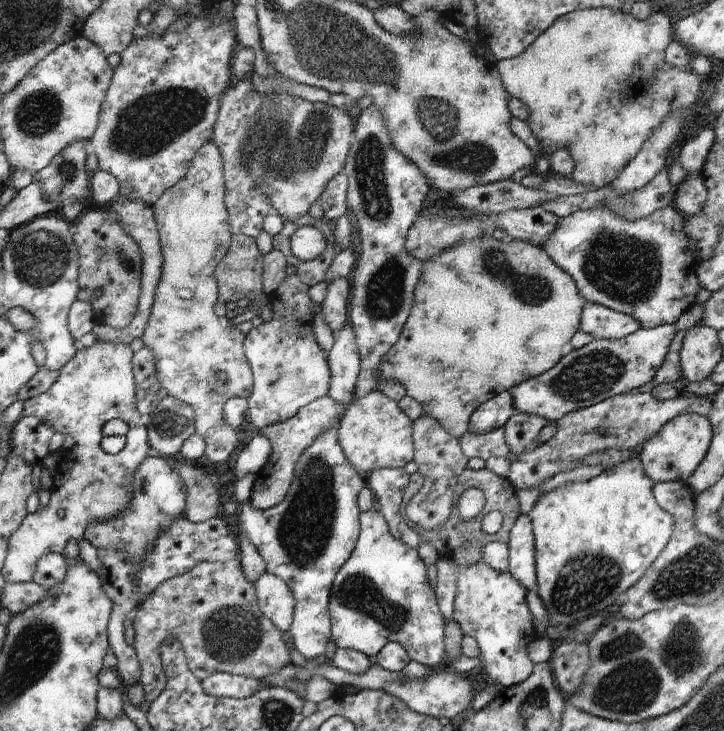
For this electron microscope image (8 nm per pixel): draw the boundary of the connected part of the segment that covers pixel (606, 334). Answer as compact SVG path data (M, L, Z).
M590 301L584 303L579 330L587 332L595 340L620 340L640 328L640 323L634 317L601 304Z

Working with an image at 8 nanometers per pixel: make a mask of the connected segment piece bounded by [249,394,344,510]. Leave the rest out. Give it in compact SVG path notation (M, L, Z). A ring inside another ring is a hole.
M326 394L312 401L310 404L299 408L296 416L259 430L259 434L265 436L271 444L271 455L266 466L258 474L255 474L249 498L252 508L258 510L269 509L284 500L294 477L293 472L296 461L300 454L302 454L302 451L308 445L311 445L321 432L332 428L332 425L338 423L343 414L344 407Z

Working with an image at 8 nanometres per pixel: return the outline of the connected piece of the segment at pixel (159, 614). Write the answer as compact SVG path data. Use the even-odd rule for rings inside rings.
M240 558L219 562L196 563L186 574L162 581L150 596L147 596L133 610L132 628L134 628L134 650L137 652L141 675L139 682L143 688L145 700L152 702L166 688L166 675L163 671L160 645L168 637L177 638L183 646L187 666L203 681L214 672L242 675L249 679L260 680L268 673L276 672L292 662L289 650L284 645L283 632L260 610L255 583L249 582L242 571Z

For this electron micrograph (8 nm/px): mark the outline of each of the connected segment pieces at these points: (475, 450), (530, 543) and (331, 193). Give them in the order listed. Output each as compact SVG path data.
M504 427L484 434L466 432L459 438L459 441L464 454L469 459L476 456L476 458L487 461L492 457L506 459L506 456L510 456L505 441Z
M520 512L516 517L507 542L509 573L527 591L538 590L536 576L536 540L529 516Z
M345 174L336 175L331 181L326 183L324 192L318 202L324 211L324 218L334 222L342 215L347 215L346 195L349 182Z

